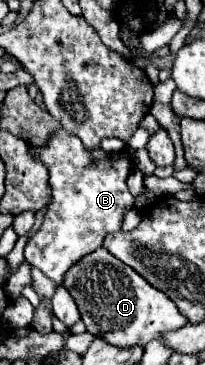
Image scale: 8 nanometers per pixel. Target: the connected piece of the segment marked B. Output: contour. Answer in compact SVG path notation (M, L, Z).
M58 130L44 146L30 146L32 158L40 160L50 174L52 200L46 206L44 222L26 244L26 262L40 268L50 280L62 284L64 274L86 254L98 250L106 234L118 232L124 214L134 206L134 196L128 192L126 178L134 164L124 158L124 152L104 152L100 148L88 150L80 138Z

